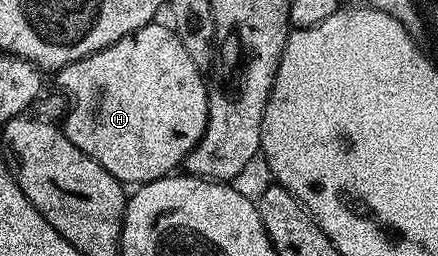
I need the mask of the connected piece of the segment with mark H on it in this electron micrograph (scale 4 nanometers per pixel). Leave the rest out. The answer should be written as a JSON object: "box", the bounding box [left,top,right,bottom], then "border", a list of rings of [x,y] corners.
{"box":[58,21,208,185],"border":[[[153,21],[142,29],[114,41],[114,45],[104,47],[92,55],[87,55],[85,59],[79,59],[76,63],[60,68],[58,72],[60,87],[64,90],[65,97],[68,98],[68,116],[65,117],[64,123],[62,122],[62,130],[66,137],[70,137],[70,141],[74,141],[74,145],[78,145],[78,149],[82,149],[82,153],[94,157],[94,161],[98,161],[98,165],[102,165],[102,169],[109,171],[121,183],[139,185],[160,179],[163,175],[173,174],[183,164],[184,158],[200,144],[200,138],[206,129],[208,120],[208,87],[206,82],[204,83],[203,77],[205,76],[202,74],[202,70],[190,61],[190,55],[186,53],[182,41],[176,36],[173,28],[168,25],[163,27],[160,21]]]}

